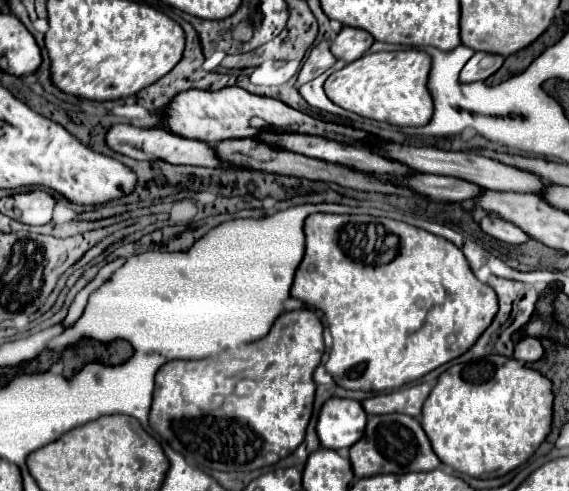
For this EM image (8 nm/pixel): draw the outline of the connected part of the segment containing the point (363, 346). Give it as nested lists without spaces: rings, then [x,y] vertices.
[[[310,214],[304,222],[306,252],[290,296],[326,314],[332,334],[326,372],[348,390],[382,392],[400,388],[464,354],[498,310],[496,292],[476,280],[464,254],[446,238],[390,218],[350,214]]]

